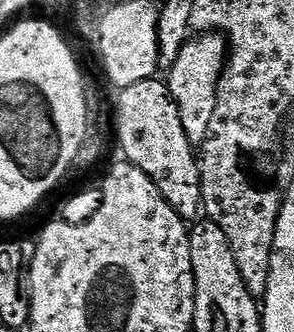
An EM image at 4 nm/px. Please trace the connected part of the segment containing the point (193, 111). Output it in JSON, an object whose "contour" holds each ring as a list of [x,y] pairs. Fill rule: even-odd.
{"contour":[[[205,35],[197,40],[201,41],[186,41],[182,53],[167,71],[167,84],[187,139],[195,147],[200,147],[207,139],[211,115],[215,115],[217,84],[221,81],[221,72],[225,70],[227,60],[227,41],[221,35]]]}

